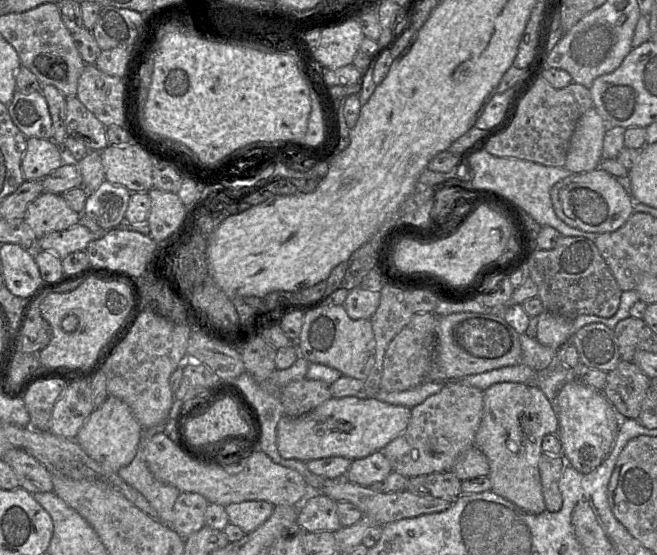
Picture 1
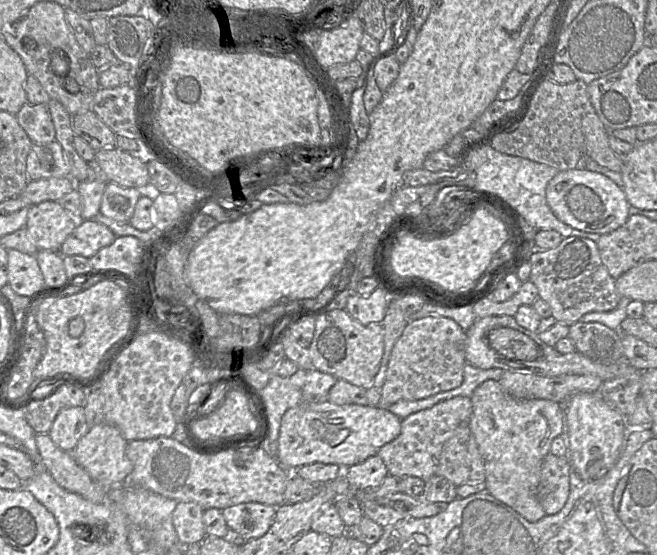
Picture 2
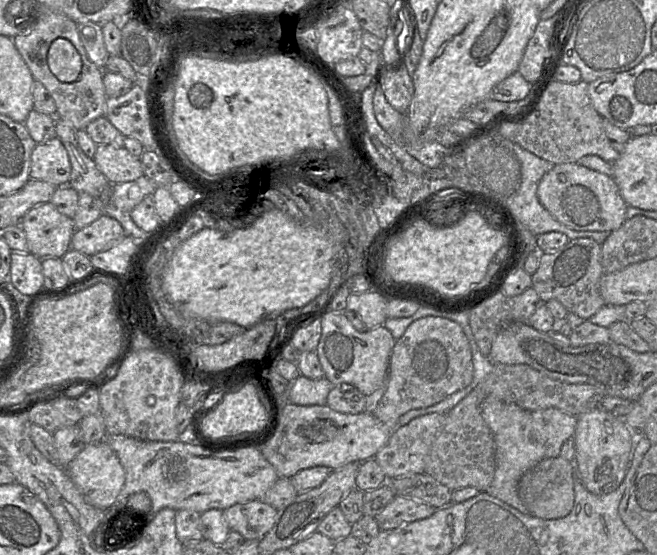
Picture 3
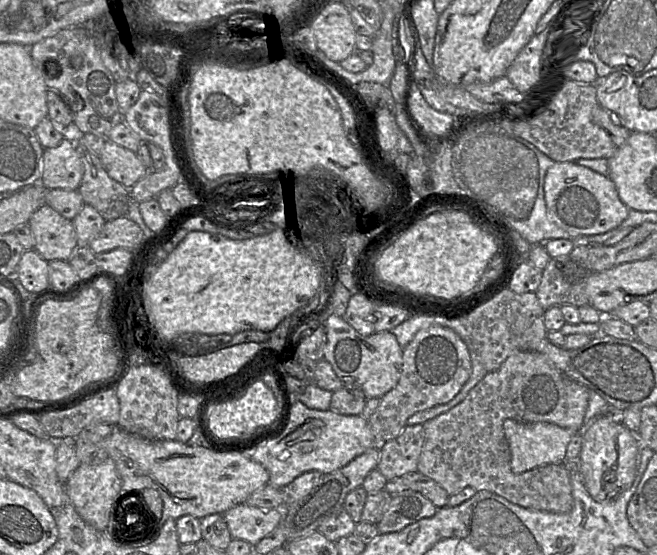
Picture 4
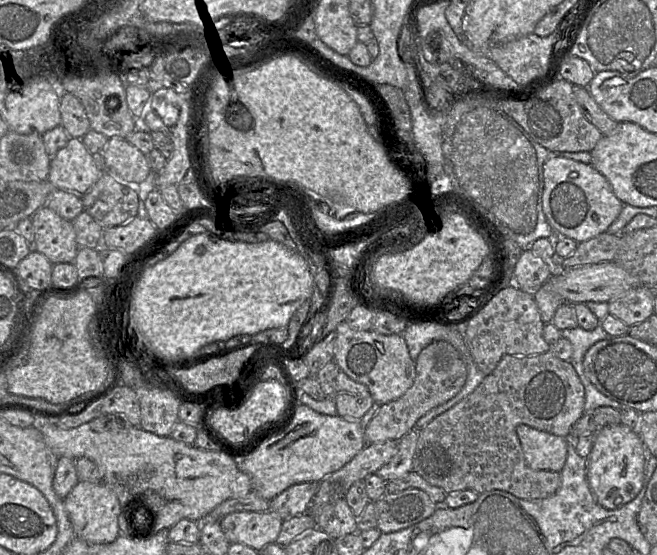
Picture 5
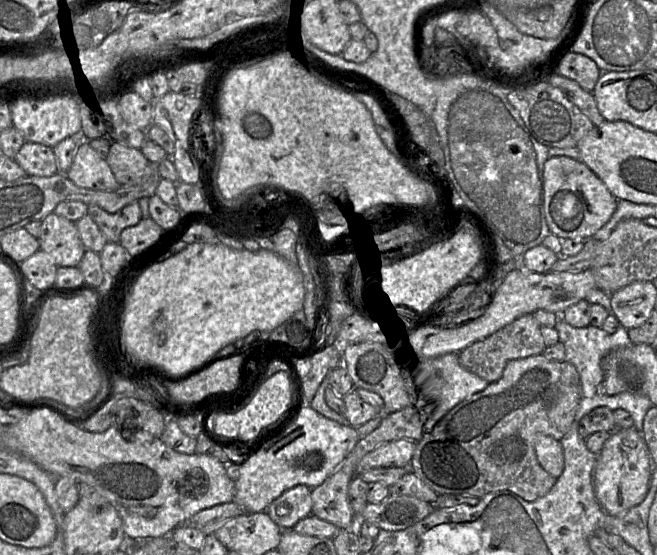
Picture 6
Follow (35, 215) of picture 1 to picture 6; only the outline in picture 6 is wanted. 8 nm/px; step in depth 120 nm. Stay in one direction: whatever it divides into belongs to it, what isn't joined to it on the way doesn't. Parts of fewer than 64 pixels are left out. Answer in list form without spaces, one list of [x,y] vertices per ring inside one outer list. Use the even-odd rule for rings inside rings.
[[[47,215],[41,222],[40,250],[48,254],[58,267],[78,267],[86,248],[75,222],[56,215]]]

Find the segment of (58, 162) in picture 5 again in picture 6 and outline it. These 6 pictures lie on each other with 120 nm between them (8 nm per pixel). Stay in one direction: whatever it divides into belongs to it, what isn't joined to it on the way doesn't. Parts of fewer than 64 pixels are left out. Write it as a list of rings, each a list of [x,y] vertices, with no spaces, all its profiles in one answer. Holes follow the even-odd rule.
[[[80,142],[66,175],[75,185],[86,189],[114,191],[121,186],[106,159],[101,158],[88,142]]]

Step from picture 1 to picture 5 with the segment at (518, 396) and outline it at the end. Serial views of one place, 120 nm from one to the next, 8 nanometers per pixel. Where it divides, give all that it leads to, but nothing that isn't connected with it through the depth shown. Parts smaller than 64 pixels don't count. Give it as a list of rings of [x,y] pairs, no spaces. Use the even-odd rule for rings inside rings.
[[[525,424],[518,425],[516,432],[530,468],[561,472],[567,458],[568,438]]]

